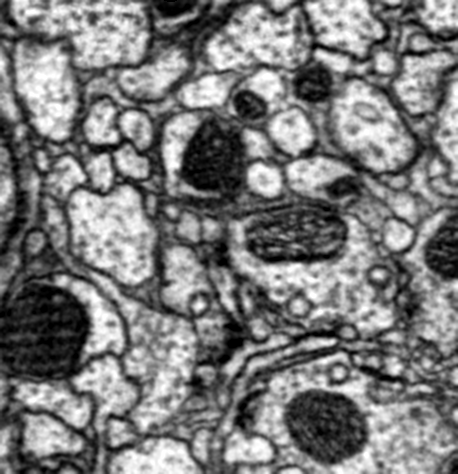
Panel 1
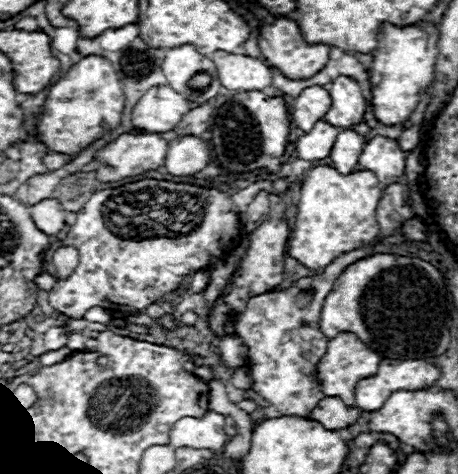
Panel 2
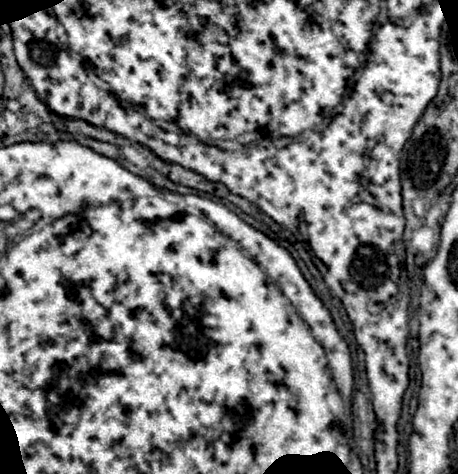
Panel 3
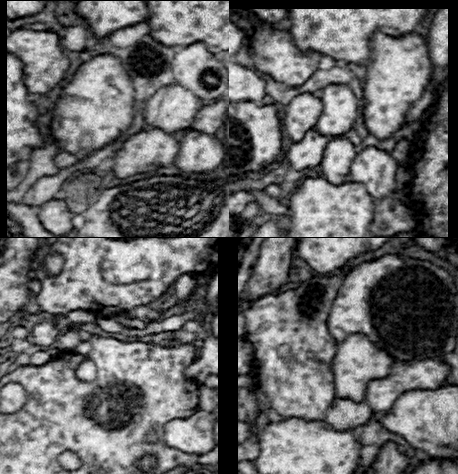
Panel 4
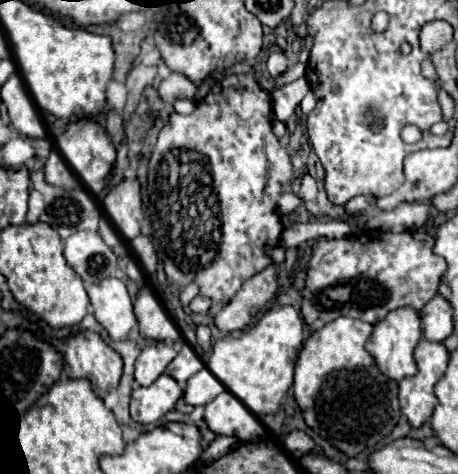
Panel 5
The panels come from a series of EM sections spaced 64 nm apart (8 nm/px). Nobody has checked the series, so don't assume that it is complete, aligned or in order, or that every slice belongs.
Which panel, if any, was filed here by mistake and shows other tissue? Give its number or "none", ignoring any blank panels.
3

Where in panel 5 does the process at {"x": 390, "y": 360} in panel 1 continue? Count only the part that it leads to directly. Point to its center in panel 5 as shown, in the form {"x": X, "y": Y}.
{"x": 278, "y": 63}

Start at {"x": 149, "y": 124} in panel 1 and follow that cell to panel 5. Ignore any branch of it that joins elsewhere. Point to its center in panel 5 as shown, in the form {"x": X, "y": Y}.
{"x": 151, "y": 364}

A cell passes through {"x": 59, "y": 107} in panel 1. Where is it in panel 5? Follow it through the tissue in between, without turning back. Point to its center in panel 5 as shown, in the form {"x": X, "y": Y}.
{"x": 150, "y": 466}

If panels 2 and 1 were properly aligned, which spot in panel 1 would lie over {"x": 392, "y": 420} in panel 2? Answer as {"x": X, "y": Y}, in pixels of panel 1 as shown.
{"x": 54, "y": 440}

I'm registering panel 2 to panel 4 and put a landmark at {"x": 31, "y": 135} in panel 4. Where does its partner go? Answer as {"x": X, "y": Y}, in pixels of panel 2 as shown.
{"x": 24, "y": 135}

